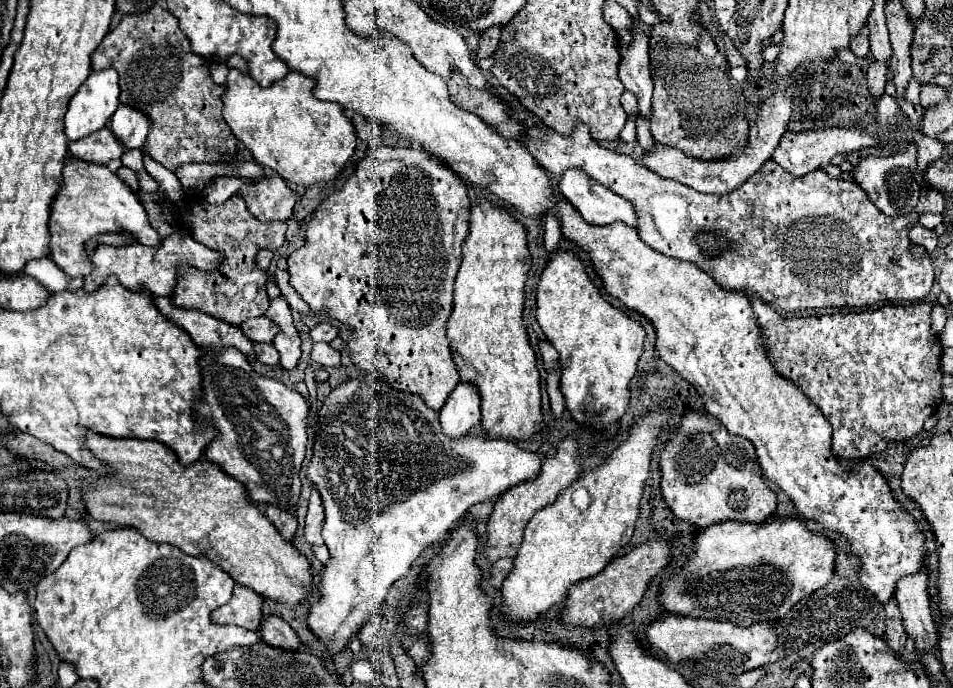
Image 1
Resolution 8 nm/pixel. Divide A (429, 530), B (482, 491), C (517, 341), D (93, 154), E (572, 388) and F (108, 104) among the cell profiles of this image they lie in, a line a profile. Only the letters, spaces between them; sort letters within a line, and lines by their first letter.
A B
C
D
E
F

